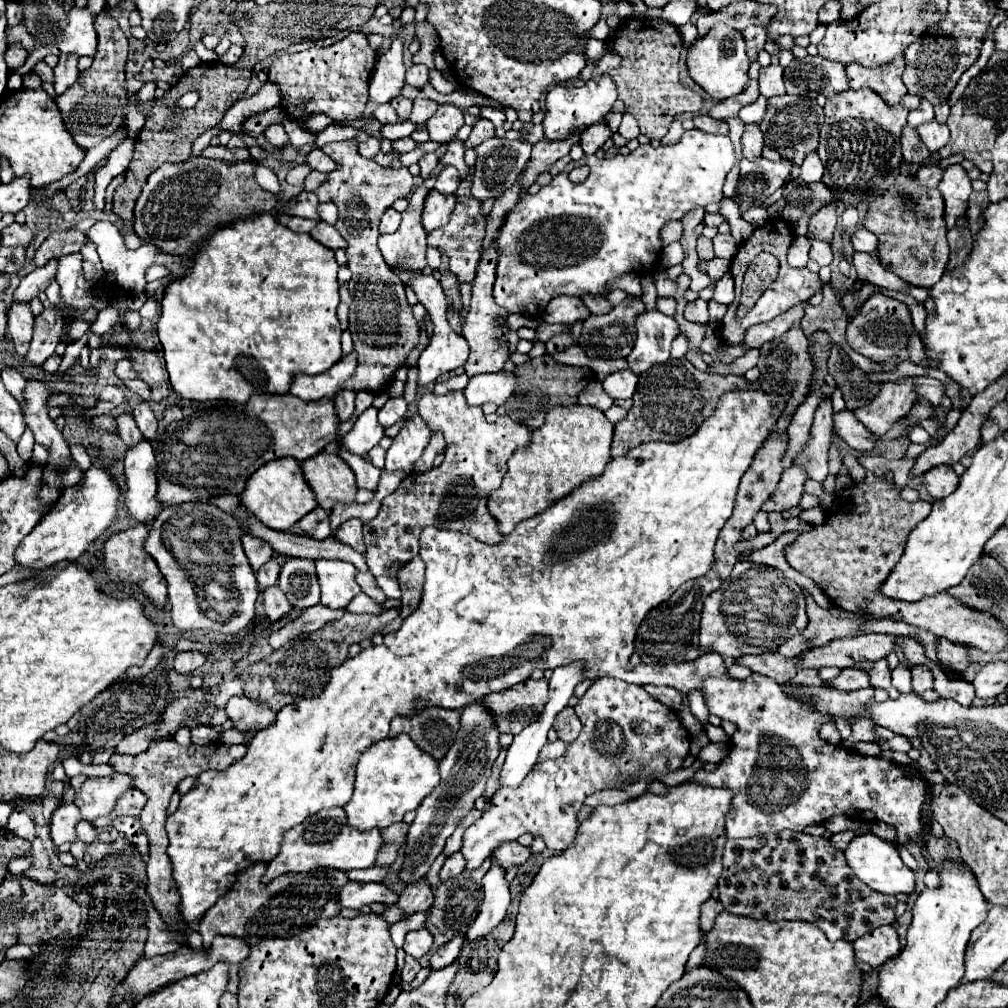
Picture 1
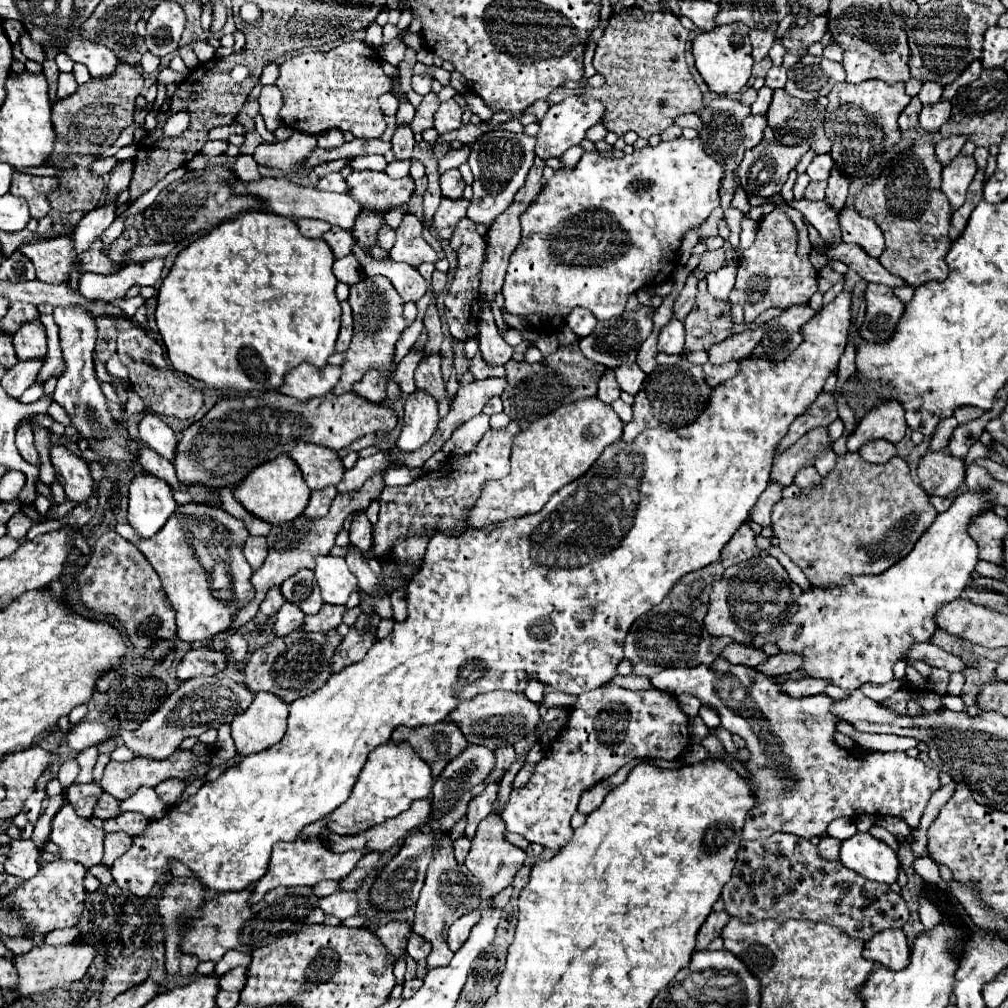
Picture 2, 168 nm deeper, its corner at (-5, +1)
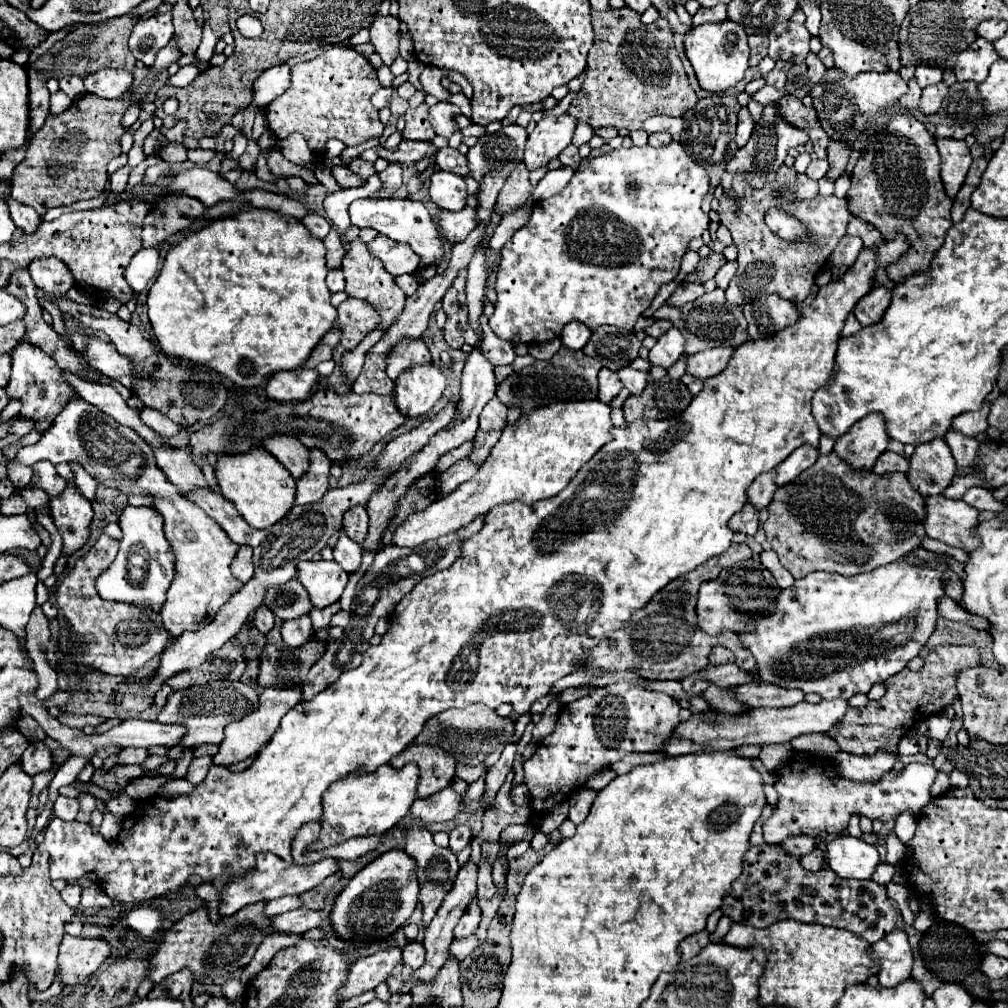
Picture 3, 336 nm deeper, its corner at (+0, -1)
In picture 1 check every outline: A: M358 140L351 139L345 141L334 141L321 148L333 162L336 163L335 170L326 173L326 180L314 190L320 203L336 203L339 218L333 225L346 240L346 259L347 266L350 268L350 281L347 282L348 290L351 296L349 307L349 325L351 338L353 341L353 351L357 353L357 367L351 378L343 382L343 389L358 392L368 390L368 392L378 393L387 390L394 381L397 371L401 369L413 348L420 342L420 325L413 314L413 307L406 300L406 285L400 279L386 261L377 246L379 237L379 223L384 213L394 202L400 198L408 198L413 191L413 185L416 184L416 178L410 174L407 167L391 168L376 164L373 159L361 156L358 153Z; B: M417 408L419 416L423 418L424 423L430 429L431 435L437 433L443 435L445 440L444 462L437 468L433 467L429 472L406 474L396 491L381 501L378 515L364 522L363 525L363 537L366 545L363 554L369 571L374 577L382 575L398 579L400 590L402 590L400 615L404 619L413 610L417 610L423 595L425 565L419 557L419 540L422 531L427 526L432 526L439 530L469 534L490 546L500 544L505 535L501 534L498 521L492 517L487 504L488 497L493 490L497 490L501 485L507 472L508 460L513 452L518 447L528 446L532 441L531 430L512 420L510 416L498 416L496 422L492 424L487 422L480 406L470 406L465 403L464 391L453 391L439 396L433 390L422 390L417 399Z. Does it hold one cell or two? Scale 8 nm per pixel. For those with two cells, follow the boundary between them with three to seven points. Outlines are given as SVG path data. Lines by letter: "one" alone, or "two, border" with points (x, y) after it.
A: one
B: two, border (418, 557), (414, 557), (401, 569), (397, 574), (398, 578)

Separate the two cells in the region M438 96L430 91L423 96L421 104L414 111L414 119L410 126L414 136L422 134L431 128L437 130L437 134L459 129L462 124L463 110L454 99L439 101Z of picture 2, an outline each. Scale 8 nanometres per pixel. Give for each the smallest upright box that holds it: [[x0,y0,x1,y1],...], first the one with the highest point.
[[410,91,442,136],[434,99,463,135]]

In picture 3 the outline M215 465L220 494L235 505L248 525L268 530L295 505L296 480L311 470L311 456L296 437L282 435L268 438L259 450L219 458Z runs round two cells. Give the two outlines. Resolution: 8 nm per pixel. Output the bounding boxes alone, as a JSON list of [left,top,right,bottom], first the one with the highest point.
[[263,435,311,480],[215,448,296,530]]

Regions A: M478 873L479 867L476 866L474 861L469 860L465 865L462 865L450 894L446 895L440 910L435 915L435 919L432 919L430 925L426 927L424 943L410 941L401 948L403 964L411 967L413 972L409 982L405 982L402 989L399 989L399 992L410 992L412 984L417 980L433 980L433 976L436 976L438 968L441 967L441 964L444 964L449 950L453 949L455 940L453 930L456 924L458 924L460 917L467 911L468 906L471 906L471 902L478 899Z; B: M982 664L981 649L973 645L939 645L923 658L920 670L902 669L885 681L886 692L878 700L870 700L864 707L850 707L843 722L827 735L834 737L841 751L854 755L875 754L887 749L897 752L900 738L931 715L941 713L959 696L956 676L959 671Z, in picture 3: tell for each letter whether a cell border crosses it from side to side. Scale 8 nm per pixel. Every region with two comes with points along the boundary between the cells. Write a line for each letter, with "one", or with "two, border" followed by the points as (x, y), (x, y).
A: two, border (423, 943), (425, 951), (424, 962), (413, 970)
B: one

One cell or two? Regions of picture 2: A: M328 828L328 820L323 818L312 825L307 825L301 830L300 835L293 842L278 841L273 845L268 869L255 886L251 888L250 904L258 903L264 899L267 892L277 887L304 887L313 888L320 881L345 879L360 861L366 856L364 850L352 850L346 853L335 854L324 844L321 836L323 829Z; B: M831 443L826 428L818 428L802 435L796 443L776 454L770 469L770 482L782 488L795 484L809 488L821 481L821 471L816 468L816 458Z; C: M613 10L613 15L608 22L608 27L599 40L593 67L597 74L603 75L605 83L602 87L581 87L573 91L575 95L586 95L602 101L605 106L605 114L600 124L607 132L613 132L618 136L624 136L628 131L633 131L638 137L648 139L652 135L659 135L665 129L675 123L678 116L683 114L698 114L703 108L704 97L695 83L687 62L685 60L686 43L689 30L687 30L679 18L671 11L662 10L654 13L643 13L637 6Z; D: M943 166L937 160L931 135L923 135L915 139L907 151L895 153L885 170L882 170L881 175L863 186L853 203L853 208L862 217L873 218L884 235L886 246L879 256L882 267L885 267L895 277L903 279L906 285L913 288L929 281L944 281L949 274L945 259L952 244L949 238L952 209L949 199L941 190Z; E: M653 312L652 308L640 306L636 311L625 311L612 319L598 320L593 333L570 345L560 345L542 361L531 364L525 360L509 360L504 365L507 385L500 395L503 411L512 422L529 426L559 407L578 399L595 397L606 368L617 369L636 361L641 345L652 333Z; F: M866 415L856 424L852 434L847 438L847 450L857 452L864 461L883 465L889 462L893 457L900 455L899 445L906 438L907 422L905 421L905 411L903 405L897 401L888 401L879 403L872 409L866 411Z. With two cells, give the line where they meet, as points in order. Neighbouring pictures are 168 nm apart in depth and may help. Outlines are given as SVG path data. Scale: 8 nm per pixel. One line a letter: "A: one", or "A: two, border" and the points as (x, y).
A: one
B: two, border (814, 465), (806, 464), (800, 468), (794, 474), (793, 482)
C: one
D: one
E: two, border (578, 342), (578, 348), (587, 358), (606, 367)
F: two, border (898, 445), (879, 438), (867, 441), (858, 452)

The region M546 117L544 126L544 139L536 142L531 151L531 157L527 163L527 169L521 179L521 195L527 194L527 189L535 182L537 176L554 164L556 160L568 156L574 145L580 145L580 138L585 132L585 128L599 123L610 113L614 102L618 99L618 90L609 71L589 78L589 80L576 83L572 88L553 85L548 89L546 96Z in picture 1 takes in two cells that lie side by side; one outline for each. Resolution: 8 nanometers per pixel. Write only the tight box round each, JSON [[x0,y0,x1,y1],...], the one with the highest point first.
[[542,71,618,141],[521,129,585,195]]

